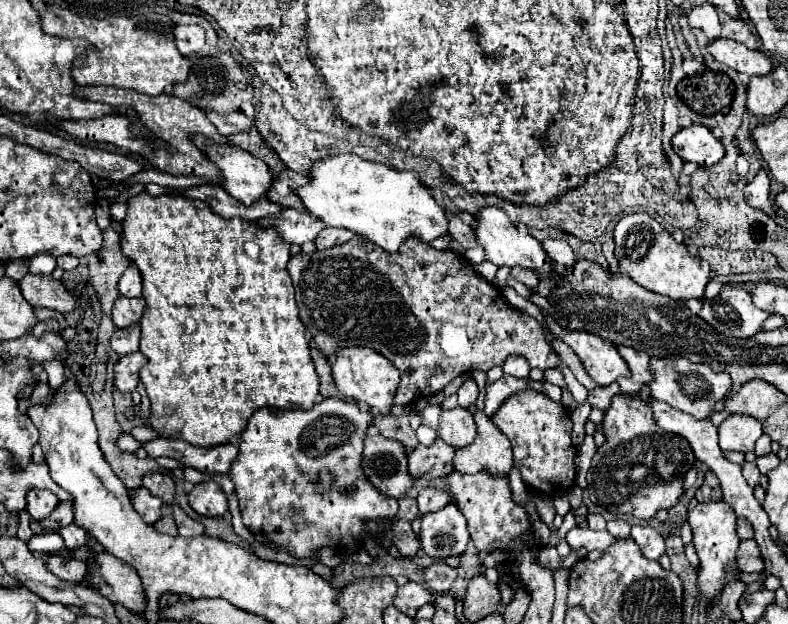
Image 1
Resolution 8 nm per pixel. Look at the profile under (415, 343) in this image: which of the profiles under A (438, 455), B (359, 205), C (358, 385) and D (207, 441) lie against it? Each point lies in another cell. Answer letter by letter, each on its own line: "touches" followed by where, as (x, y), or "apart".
A: apart
B: touches (398, 248)
C: touches (379, 354)
D: touches (295, 300)

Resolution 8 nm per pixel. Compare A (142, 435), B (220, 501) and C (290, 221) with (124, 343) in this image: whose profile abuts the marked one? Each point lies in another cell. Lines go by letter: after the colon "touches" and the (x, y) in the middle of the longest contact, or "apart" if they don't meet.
A: apart
B: apart
C: apart

